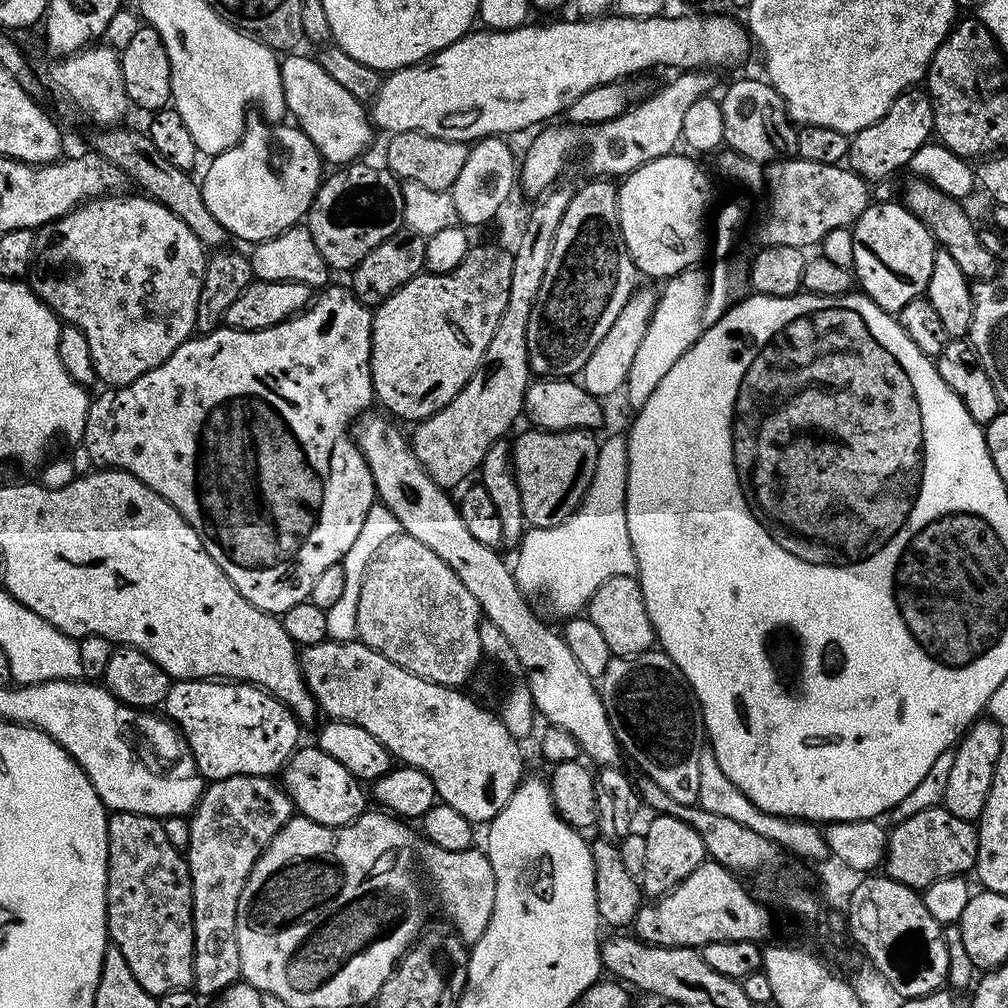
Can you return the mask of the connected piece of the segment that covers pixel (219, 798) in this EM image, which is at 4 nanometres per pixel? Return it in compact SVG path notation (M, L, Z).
M246 774L213 780L205 787L187 821L186 859L190 870L194 918L192 988L201 998L215 998L241 979L238 898L242 898L246 878L250 878L250 870L254 870L268 843L294 815L291 798L274 781L272 776Z

